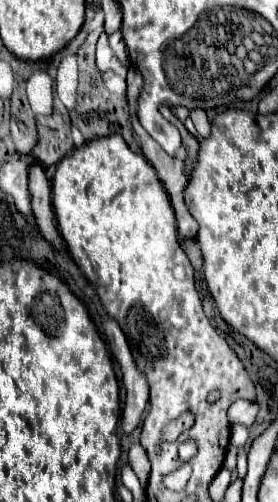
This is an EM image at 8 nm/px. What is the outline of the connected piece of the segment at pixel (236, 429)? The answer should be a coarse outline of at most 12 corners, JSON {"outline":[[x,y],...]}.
{"outline":[[240,424],[231,426],[230,444],[244,446],[248,429]]}

